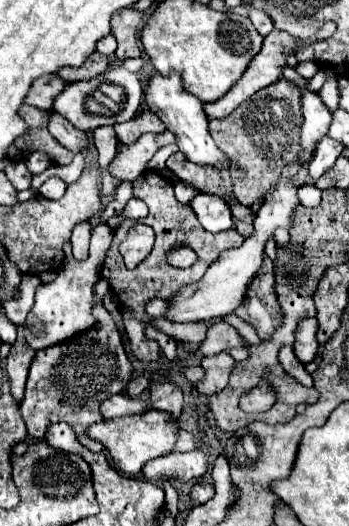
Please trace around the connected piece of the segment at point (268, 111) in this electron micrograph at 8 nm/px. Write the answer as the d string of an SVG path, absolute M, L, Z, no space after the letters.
M284 78L258 90L228 116L210 120L210 134L218 148L222 148L240 168L246 168L246 180L234 180L234 196L240 204L252 206L256 200L262 200L274 180L278 180L282 164L298 152L300 122L300 90Z

